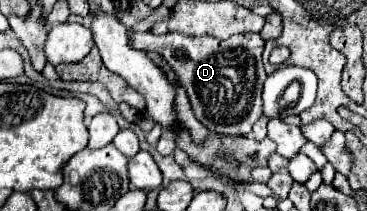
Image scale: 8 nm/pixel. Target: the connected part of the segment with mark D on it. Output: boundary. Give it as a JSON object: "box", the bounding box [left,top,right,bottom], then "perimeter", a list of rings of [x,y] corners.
{"box":[129,33,267,135],"perimeter":[[[131,33],[129,45],[137,51],[153,51],[173,69],[177,83],[185,89],[195,117],[209,129],[221,135],[249,135],[255,121],[263,115],[261,91],[267,73],[261,53],[263,39],[257,33],[241,33],[231,39],[189,37],[183,33]]]}

